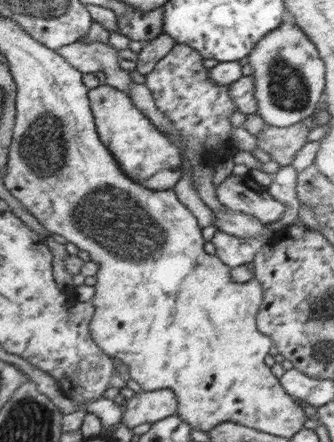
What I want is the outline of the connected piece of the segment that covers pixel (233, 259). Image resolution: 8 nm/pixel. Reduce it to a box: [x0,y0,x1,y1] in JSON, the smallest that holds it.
[210,230,264,269]

